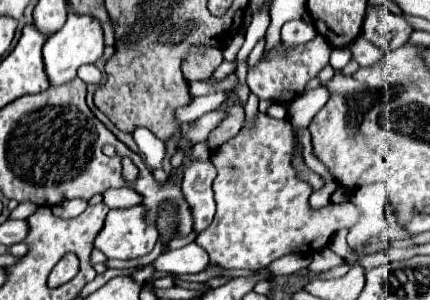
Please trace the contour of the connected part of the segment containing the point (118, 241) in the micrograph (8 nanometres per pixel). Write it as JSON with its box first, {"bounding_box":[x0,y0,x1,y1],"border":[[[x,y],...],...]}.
{"bounding_box":[93,206,159,260],"border":[[[143,206],[109,210],[105,226],[93,240],[93,246],[109,260],[135,260],[149,254],[159,238],[159,232],[143,222],[143,210]]]}

